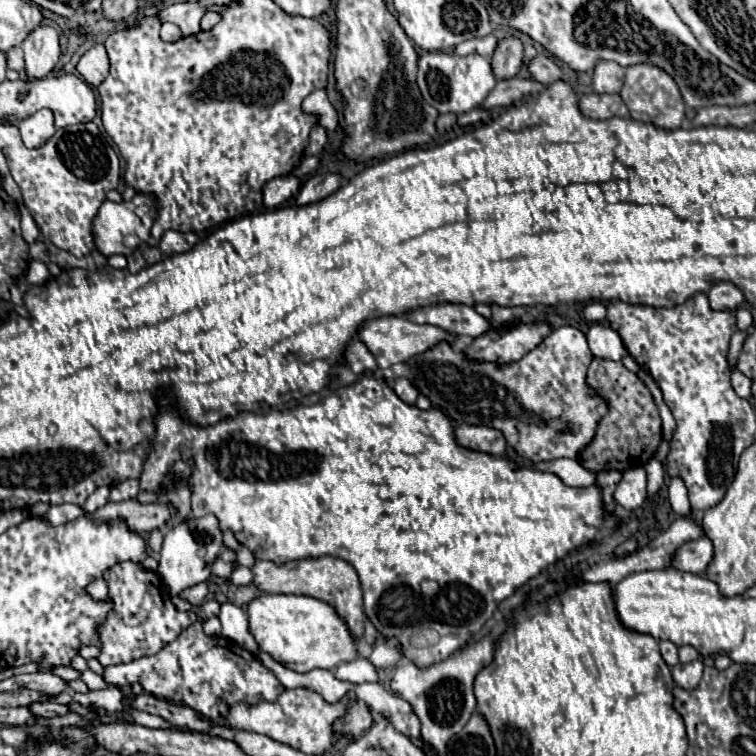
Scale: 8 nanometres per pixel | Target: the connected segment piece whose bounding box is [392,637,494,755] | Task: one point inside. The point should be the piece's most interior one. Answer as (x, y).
(442, 696)

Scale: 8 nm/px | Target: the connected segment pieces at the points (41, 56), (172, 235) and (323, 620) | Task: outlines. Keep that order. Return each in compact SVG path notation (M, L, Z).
M52 27L34 29L24 41L24 69L28 79L42 79L52 73L54 65L60 59L60 41L58 33Z
M170 229L170 231L164 231L162 241L160 241L160 249L166 255L174 255L174 253L182 253L182 251L192 249L192 245L186 241L184 233Z
M260 595L248 603L248 627L260 651L272 655L284 667L306 673L312 669L334 669L342 661L358 657L358 643L346 623L324 601L304 595Z

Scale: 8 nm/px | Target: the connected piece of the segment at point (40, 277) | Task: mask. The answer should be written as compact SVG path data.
M30 261L28 263L28 271L26 271L26 283L30 285L38 285L44 283L50 277L46 265L42 261Z

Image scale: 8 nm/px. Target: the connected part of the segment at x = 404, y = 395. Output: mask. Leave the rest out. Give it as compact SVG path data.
M396 379L394 381L394 393L408 405L414 405L416 403L416 397L418 397L418 391L416 387L408 381L408 379Z

